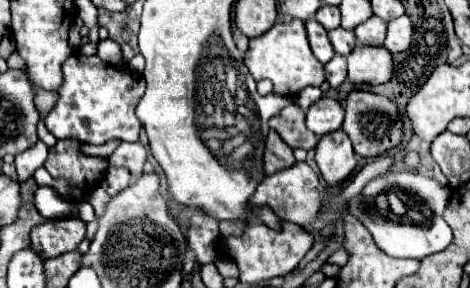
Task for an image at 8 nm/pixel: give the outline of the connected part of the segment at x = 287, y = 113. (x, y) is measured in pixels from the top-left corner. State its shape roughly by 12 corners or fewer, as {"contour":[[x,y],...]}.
{"contour":[[289,105],[273,117],[289,147],[313,149],[319,137],[305,127],[305,113]]}

